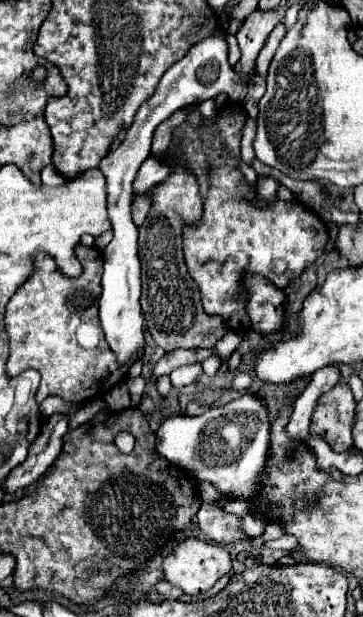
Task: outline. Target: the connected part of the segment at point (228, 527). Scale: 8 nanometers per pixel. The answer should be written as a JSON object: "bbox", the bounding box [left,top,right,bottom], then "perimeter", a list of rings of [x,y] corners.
{"bbox":[196,483,266,543],"perimeter":[[[202,483],[202,507],[196,513],[198,527],[204,535],[216,543],[230,543],[244,537],[260,537],[266,527],[266,519],[246,515],[238,519],[236,515],[228,515],[216,507],[216,501],[226,501],[220,491],[216,491],[210,483]]]}

